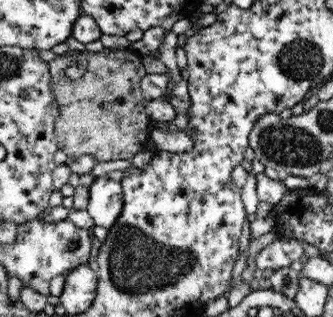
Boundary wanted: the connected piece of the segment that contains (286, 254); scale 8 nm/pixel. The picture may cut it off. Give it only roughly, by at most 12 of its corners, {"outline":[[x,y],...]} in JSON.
{"outline":[[276,239],[255,257],[258,269],[290,266],[304,255],[304,241]]}

